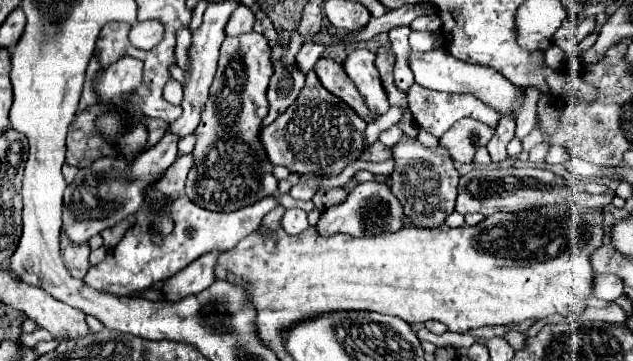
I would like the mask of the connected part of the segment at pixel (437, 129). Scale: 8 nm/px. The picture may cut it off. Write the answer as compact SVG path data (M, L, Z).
M413 83L411 89L409 89L409 101L413 103L411 113L413 113L415 123L417 123L419 127L431 131L437 139L439 139L439 137L441 137L441 135L443 135L443 133L445 133L453 123L457 123L459 119L465 119L465 117L471 117L471 119L483 121L483 123L487 123L487 125L491 125L491 127L497 125L497 121L499 121L499 113L490 106L481 103L477 97L474 97L469 93L453 94L429 91L429 89L422 87L417 83Z

